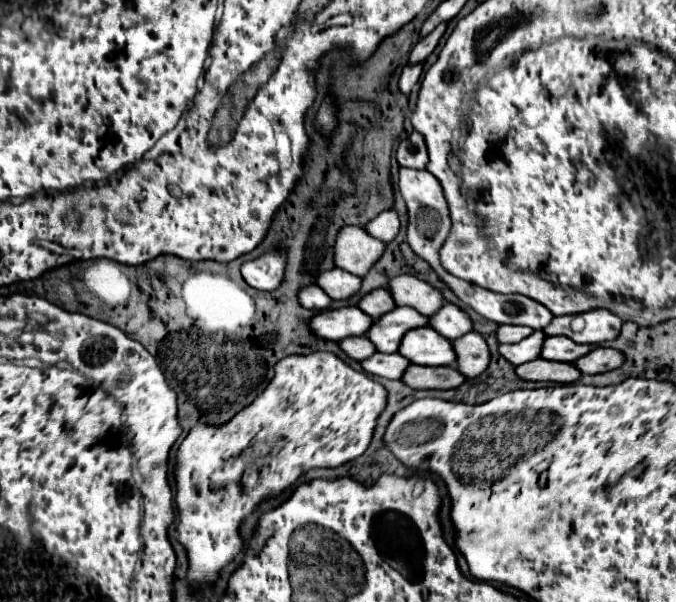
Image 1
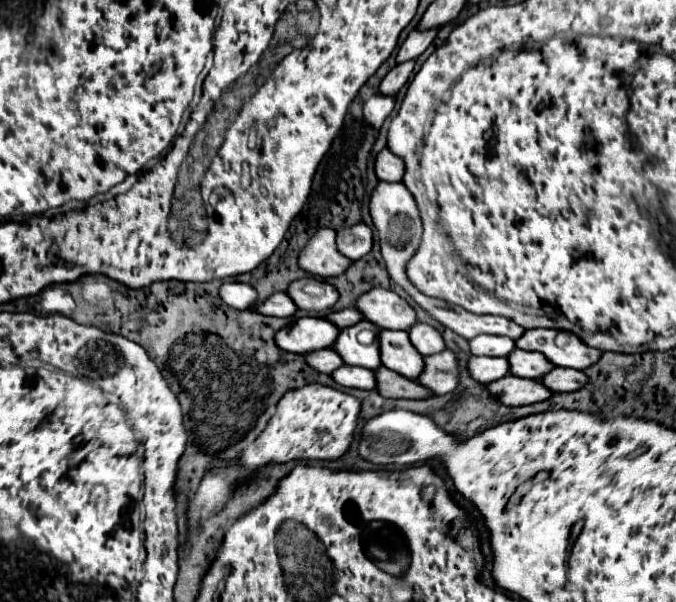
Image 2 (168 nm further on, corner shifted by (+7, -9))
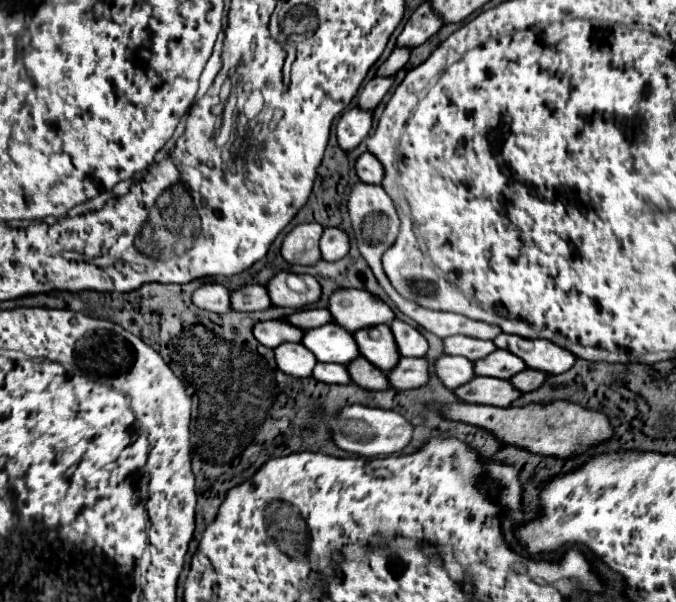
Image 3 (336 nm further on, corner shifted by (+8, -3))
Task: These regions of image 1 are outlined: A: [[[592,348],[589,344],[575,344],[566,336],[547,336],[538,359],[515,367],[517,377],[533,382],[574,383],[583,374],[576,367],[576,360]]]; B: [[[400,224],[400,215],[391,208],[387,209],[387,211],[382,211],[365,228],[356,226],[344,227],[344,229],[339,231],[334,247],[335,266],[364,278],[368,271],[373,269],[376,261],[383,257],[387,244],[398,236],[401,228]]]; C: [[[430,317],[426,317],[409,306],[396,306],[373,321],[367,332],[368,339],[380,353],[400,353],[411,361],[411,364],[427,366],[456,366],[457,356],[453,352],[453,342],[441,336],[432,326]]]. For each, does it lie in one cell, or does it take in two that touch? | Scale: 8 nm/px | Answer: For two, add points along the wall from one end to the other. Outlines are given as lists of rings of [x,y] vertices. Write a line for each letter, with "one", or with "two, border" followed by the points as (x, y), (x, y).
A: two, border (540, 357), (557, 360), (574, 363)
B: two, border (364, 228), (375, 236), (386, 244)
C: two, border (428, 326), (411, 328), (402, 337), (397, 351)

